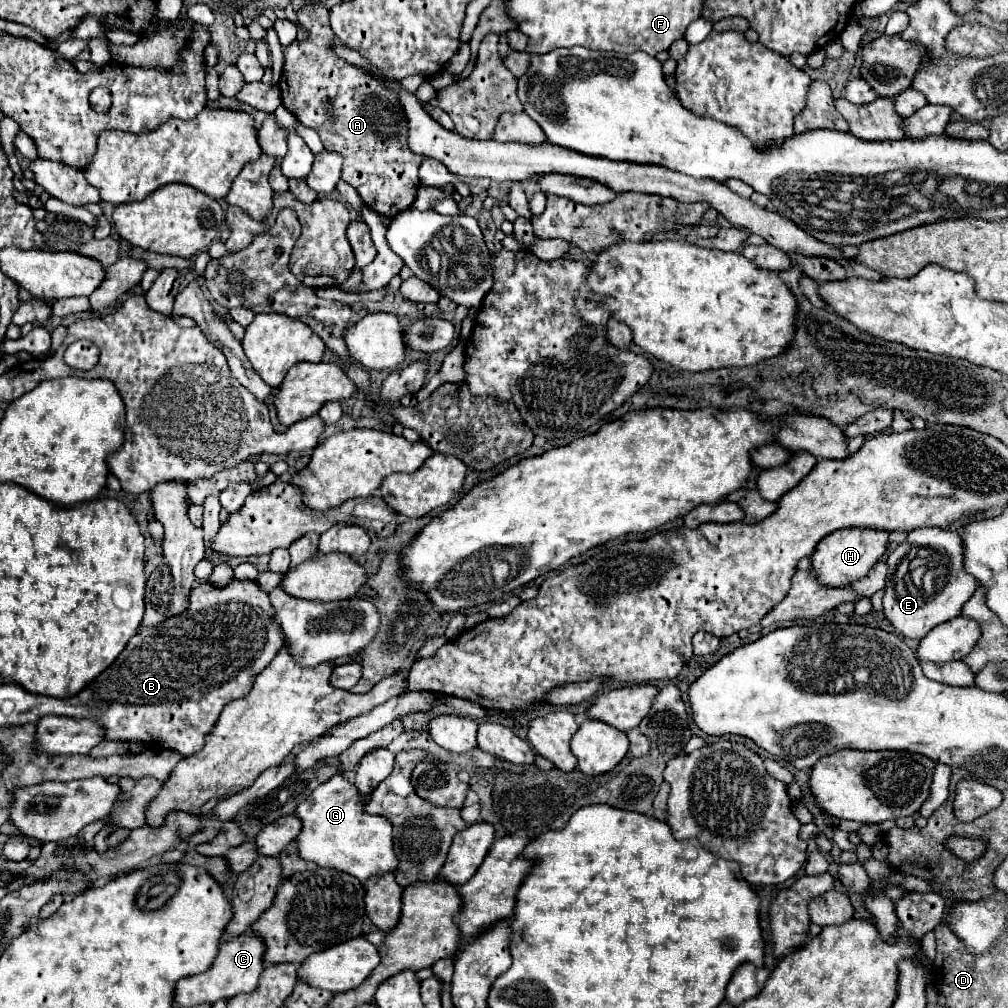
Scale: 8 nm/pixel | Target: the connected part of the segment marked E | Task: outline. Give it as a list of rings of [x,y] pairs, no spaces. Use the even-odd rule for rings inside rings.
[[[928,527],[914,529],[888,557],[888,581],[884,593],[884,615],[898,633],[910,639],[922,639],[932,627],[960,615],[962,605],[972,597],[978,581],[964,569],[964,543],[958,531]],[[938,565],[938,587],[922,587],[922,577]]]

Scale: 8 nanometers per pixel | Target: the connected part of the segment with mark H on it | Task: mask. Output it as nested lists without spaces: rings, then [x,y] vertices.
[[[844,529],[844,533],[832,533],[820,541],[812,555],[812,573],[824,587],[850,587],[862,579],[874,563],[880,561],[888,545],[888,533],[868,533],[868,529]]]

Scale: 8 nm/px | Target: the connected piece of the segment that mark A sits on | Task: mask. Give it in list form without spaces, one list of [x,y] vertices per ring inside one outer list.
[[[312,3],[304,5],[298,11],[298,23],[306,29],[308,37],[304,41],[294,41],[286,47],[282,47],[284,53],[284,73],[280,77],[280,91],[282,91],[282,105],[296,115],[296,119],[314,129],[326,151],[340,153],[344,157],[342,165],[342,179],[352,185],[364,205],[372,211],[376,211],[382,217],[394,219],[398,213],[408,209],[412,201],[416,199],[416,191],[420,187],[418,169],[424,161],[422,155],[416,155],[408,147],[408,119],[400,105],[398,93],[388,89],[378,77],[368,73],[362,67],[356,67],[344,59],[340,59],[334,51],[334,31],[330,23],[320,15],[320,9]]]

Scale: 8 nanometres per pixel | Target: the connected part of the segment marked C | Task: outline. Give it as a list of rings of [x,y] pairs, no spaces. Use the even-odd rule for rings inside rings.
[[[246,931],[242,935],[236,935],[220,945],[220,953],[216,957],[216,965],[200,975],[184,977],[176,983],[176,1003],[180,1007],[194,1007],[200,1003],[216,1003],[218,999],[230,999],[238,993],[250,993],[258,987],[260,973],[264,971],[264,951],[266,945],[262,937],[254,935],[252,931]]]

